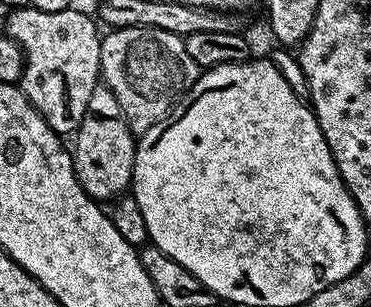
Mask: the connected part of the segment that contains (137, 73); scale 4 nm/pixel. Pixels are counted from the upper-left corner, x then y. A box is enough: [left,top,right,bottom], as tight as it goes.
[99,27,201,135]

